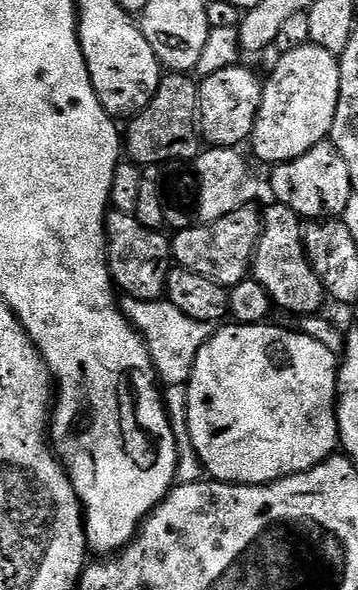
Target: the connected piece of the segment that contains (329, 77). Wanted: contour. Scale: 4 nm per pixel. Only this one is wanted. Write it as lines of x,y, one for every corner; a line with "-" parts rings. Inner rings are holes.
309,43
297,47
296,50
283,53
277,58
277,61
269,70
270,78
267,76
264,81
262,102
260,103
258,118
254,124
254,136
252,138
252,146
254,145
255,155
258,156
260,160
267,161
267,166
273,167
275,165
281,165
284,161
296,159
300,155
312,151
312,147
316,147
321,141
325,141
329,138
332,119
336,119
336,107
338,106
338,100
340,99
340,67
338,66
338,62
339,58
335,56
335,54
324,51
324,47
316,47

